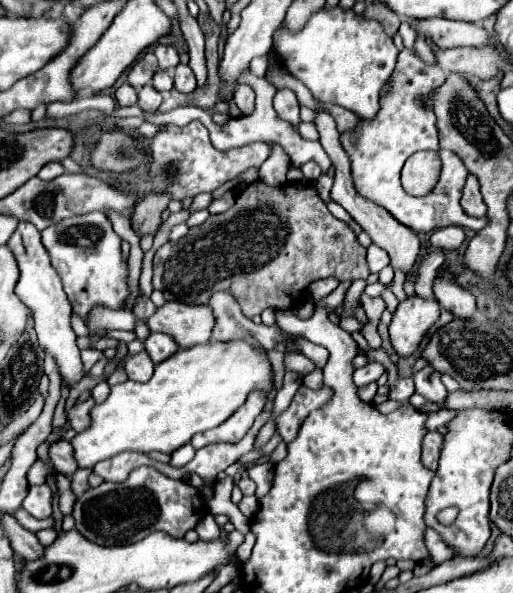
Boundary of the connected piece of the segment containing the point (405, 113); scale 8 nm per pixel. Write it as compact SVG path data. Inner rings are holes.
M404 48L398 54L396 70L390 76L388 94L380 100L380 112L372 120L360 118L354 130L348 130L340 136L342 146L352 162L354 188L362 198L386 208L400 224L408 226L414 232L430 232L444 226L464 226L474 232L482 230L486 218L472 218L460 206L460 196L469 172L458 154L450 150L440 150L436 116L430 106L422 100L430 94L446 74L438 64L428 64L416 56L412 48ZM418 150L438 150L442 160L442 174L434 190L422 198L414 198L404 192L400 184L400 170L410 154Z

